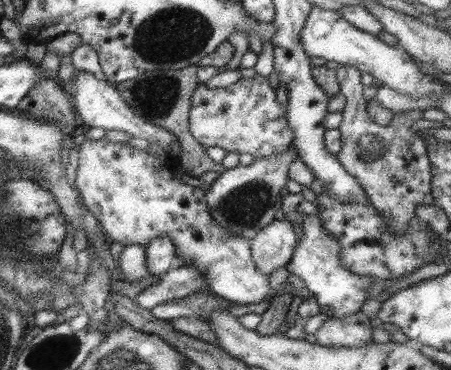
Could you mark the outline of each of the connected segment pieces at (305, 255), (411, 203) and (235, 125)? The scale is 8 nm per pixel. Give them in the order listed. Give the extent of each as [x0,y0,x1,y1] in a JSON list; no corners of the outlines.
[[284,213,376,317],[336,65,431,235],[187,74,294,159]]

